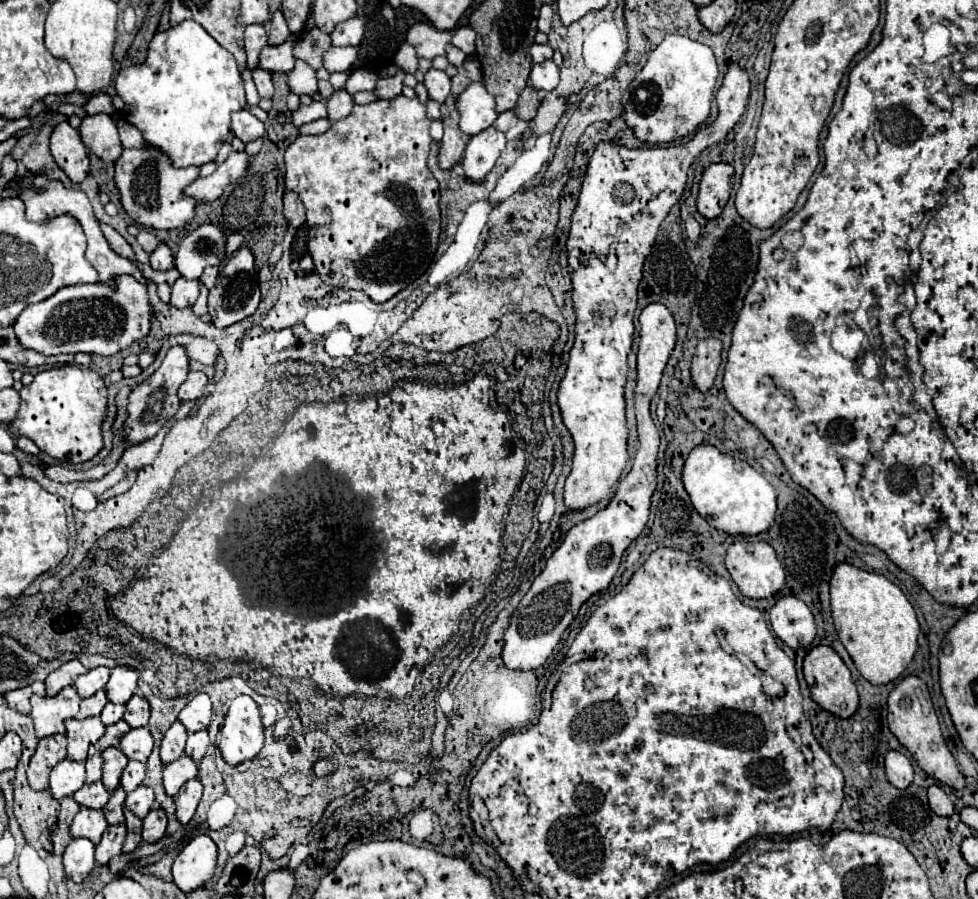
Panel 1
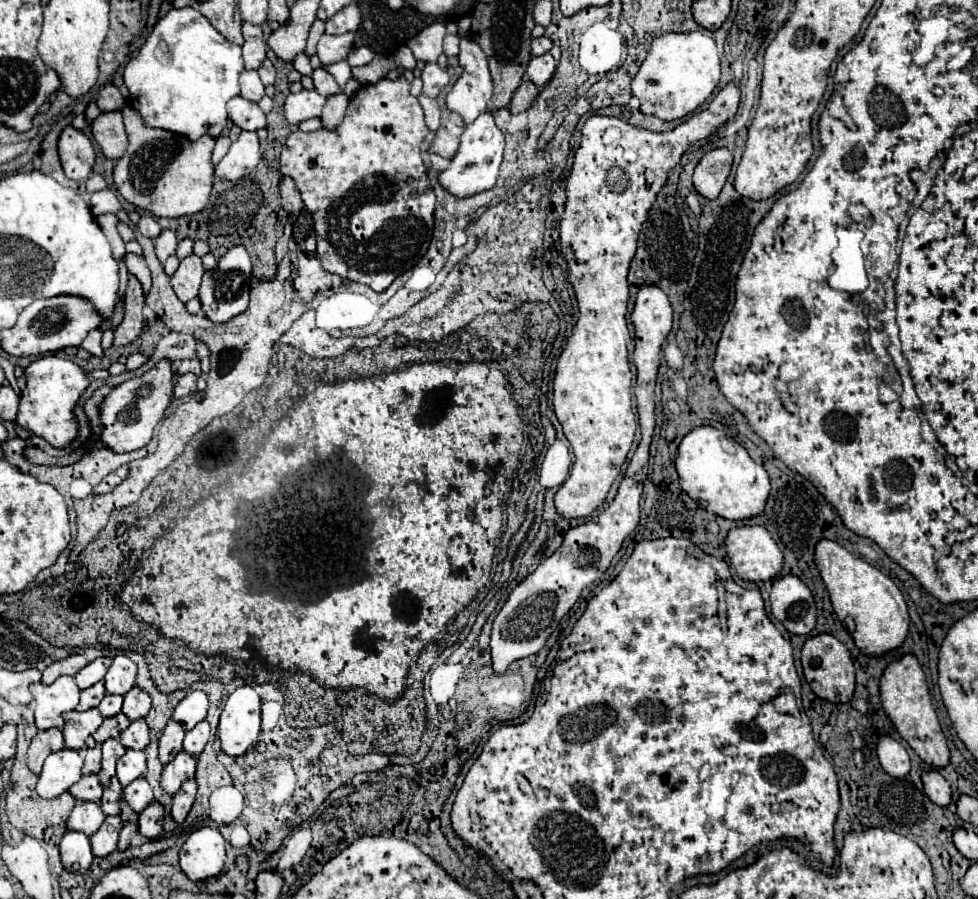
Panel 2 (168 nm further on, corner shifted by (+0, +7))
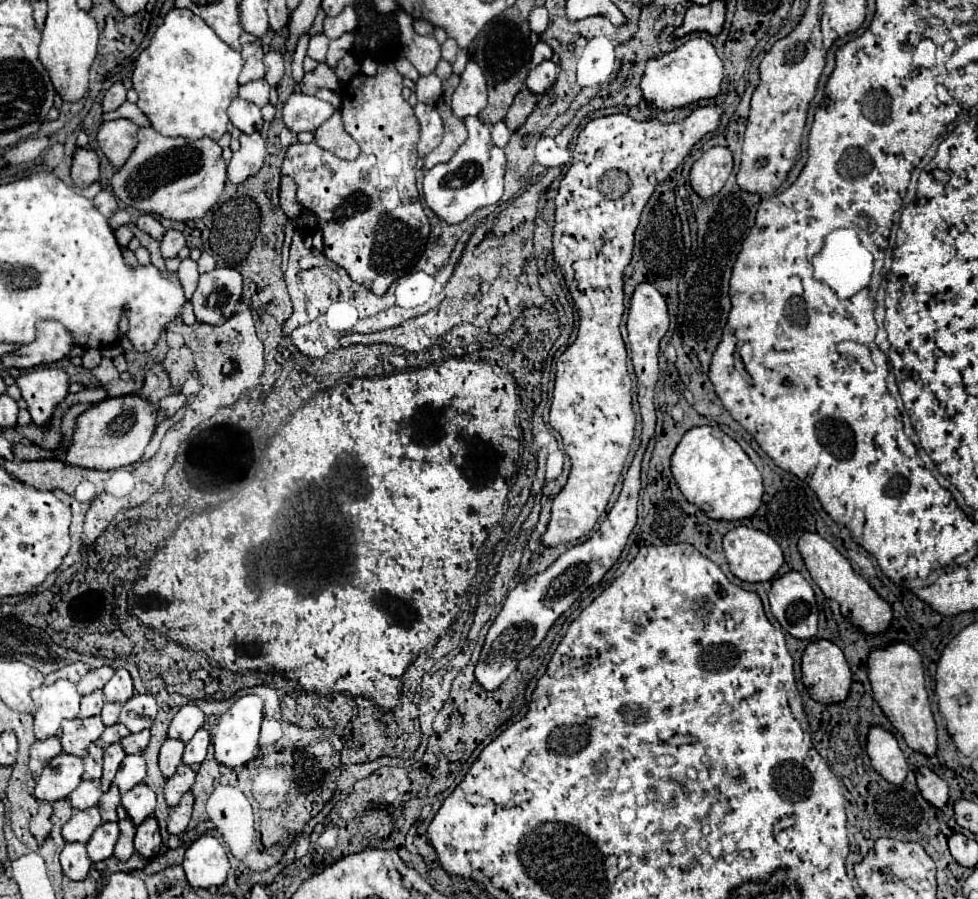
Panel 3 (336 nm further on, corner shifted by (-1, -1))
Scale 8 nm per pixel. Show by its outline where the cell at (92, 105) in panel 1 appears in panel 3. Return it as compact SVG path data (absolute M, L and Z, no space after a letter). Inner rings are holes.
M121 81L113 83L103 97L103 111L115 111L117 107L121 107L125 103L125 99L127 99L125 85Z

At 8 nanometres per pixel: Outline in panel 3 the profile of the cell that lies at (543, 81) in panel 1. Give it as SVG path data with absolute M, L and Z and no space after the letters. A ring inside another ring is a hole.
M543 61L541 65L529 71L529 77L525 83L531 93L539 95L539 93L545 93L555 83L557 75L559 75L559 67L553 61Z

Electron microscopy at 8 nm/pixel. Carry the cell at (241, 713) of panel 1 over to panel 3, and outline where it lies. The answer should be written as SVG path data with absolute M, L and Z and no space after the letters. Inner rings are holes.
M243 695L233 703L233 707L221 717L215 735L213 735L213 747L215 747L215 759L217 763L225 767L239 767L247 761L255 759L259 753L259 725L263 721L263 701L259 695Z

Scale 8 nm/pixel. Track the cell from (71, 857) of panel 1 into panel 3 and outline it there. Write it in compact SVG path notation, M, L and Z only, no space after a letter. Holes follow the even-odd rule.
M65 843L63 851L61 851L61 867L69 879L83 881L91 867L85 845L83 843Z

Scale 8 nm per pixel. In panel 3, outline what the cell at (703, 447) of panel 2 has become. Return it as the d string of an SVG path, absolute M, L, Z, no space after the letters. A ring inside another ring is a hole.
M691 427L675 447L675 453L671 457L671 471L677 487L687 497L687 501L697 505L711 519L745 519L751 517L761 505L761 473L757 471L749 455L741 449L741 445L719 427Z

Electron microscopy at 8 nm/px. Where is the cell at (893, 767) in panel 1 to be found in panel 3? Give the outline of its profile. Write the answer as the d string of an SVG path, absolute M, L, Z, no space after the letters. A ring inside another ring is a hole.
M873 725L867 735L867 755L873 769L889 783L899 785L907 775L907 759L899 749L895 735L879 725Z

